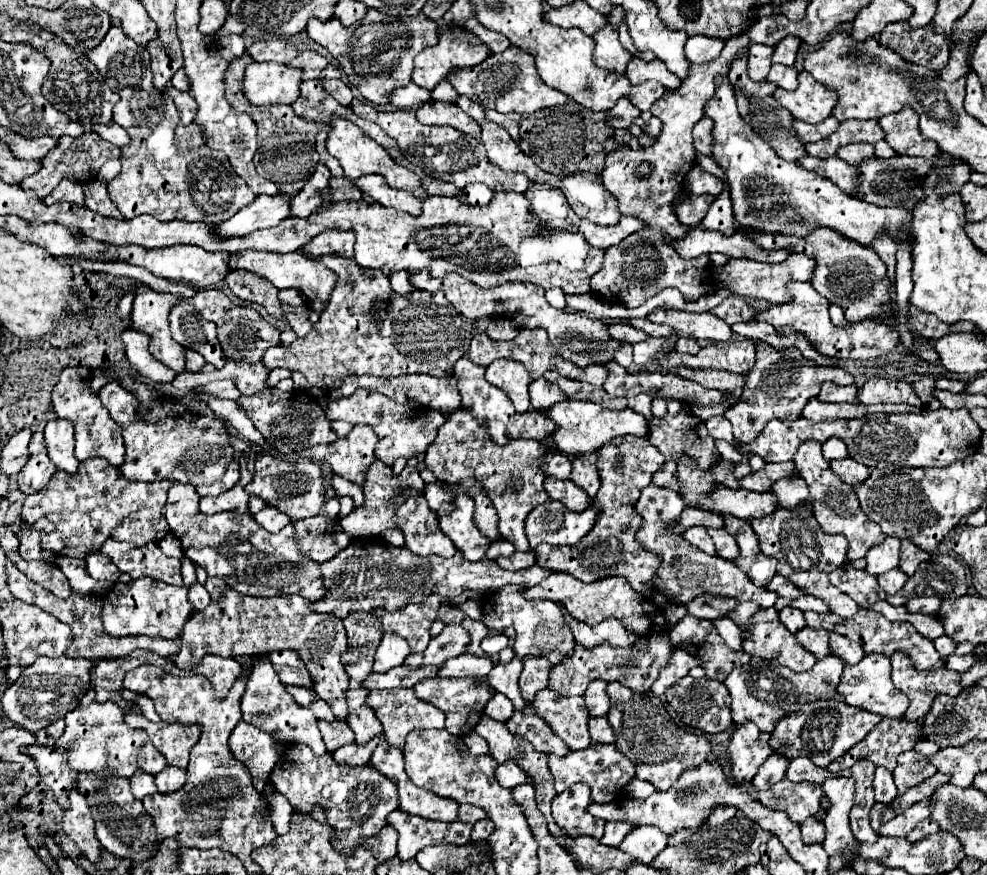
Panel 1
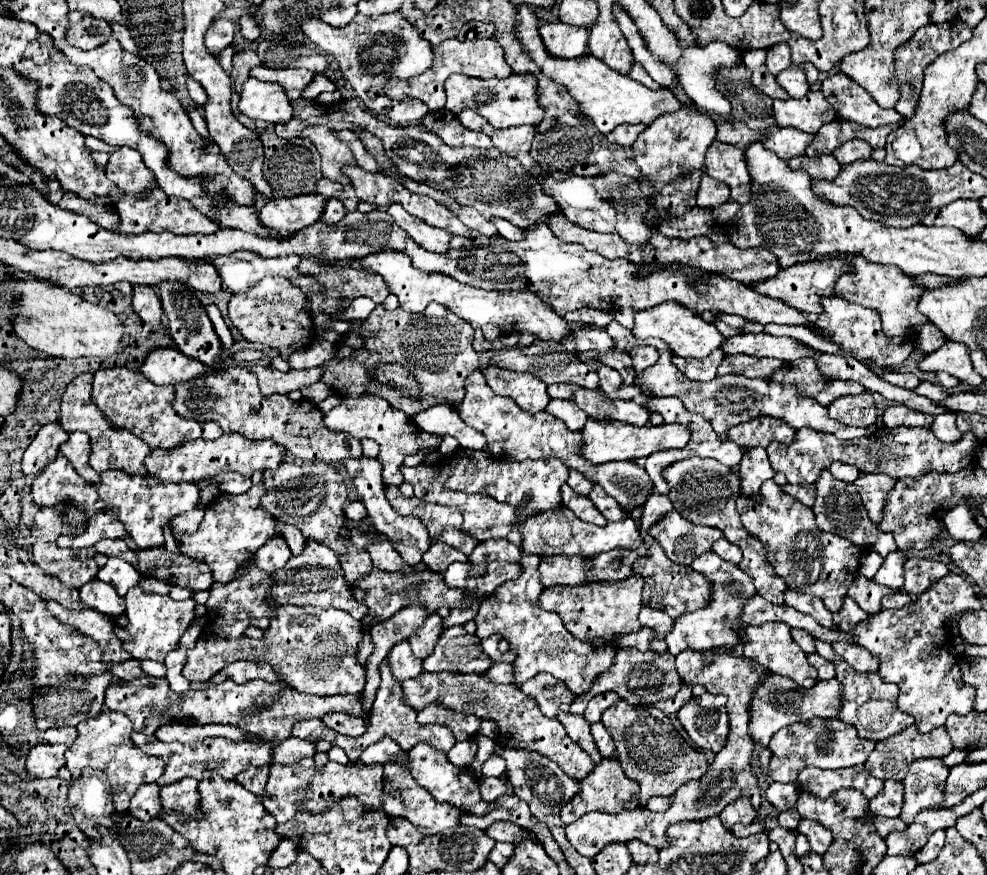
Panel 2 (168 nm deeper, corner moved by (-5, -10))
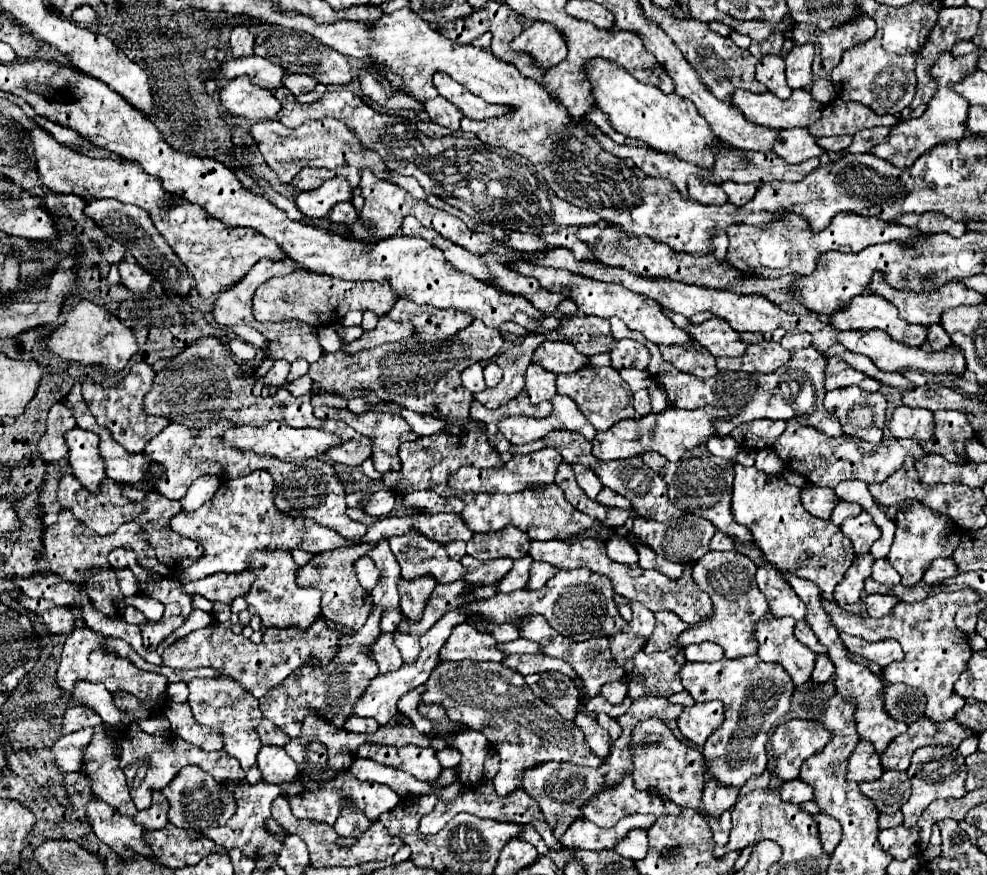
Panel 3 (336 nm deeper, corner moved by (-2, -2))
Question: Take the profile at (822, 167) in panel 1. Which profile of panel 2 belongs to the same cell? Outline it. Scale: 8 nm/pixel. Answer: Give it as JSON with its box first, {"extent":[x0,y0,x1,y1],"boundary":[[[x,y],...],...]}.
{"extent":[787,154,841,180],"boundary":[[[831,154],[813,156],[813,158],[809,158],[809,156],[795,156],[795,158],[787,160],[787,164],[793,170],[805,170],[809,176],[823,176],[827,180],[835,180],[835,176],[841,170],[841,164]]]}

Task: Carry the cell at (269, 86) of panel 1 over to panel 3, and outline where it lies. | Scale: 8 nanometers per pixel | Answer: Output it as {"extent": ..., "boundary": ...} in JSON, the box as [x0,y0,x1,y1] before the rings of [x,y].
{"extent":[220,76,282,120],"boundary":[[[238,76],[224,84],[220,92],[220,100],[224,108],[234,114],[248,120],[268,120],[274,118],[282,104],[276,100],[276,96],[264,88],[256,88],[248,76]]]}

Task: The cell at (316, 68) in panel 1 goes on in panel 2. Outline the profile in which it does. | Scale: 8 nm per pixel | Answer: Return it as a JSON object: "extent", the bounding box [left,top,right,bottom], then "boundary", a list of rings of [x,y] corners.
{"extent":[249,66,313,100],"boundary":[[[257,66],[251,68],[249,72],[253,78],[259,78],[261,82],[275,82],[279,84],[289,100],[297,100],[301,98],[303,88],[313,80],[313,72],[307,70],[275,70],[275,68],[265,68],[265,66]]]}

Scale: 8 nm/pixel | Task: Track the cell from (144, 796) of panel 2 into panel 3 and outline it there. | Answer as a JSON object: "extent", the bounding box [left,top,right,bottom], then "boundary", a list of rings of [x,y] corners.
{"extent":[133,790,168,830],"boundary":[[[152,790],[150,808],[138,810],[133,820],[136,824],[144,824],[144,828],[148,828],[148,830],[158,830],[158,828],[164,828],[166,822],[168,822],[166,810],[168,810],[168,800],[160,792]]]}

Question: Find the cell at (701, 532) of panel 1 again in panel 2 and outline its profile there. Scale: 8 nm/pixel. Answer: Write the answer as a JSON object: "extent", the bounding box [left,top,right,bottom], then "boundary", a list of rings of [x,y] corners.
{"extent":[667,552,757,658],"boundary":[[[707,552],[691,564],[695,572],[701,572],[707,576],[707,582],[711,584],[711,602],[704,608],[695,612],[683,614],[679,620],[675,620],[675,628],[667,634],[669,652],[677,656],[683,650],[709,650],[709,648],[727,648],[729,654],[743,658],[743,636],[745,636],[745,624],[741,618],[745,602],[757,594],[751,576],[747,576],[737,564],[731,564],[723,558],[719,558],[715,552]]]}

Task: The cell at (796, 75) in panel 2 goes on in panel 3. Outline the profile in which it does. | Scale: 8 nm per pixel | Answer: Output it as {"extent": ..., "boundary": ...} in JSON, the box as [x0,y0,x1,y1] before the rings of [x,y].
{"extent":[784,46,814,90],"boundary":[[[794,46],[792,52],[784,58],[786,60],[786,80],[792,90],[806,88],[812,84],[812,60],[814,60],[814,46]]]}

